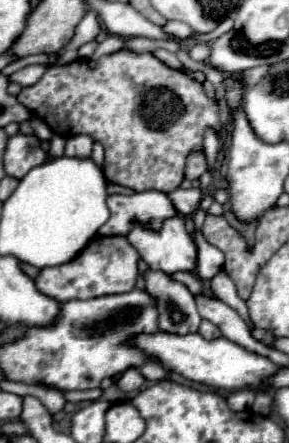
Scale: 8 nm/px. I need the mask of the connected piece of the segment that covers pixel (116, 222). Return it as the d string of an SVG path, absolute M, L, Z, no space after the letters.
M157 189L131 195L109 195L107 205L111 217L99 229L99 235L127 235L133 227L161 231L163 221L177 215L169 195Z

